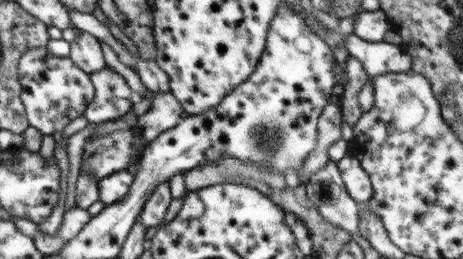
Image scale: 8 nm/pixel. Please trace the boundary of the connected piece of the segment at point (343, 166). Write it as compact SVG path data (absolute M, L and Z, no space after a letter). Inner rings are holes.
M346 154L338 162L338 166L349 197L360 205L366 204L372 198L373 186L359 160Z

